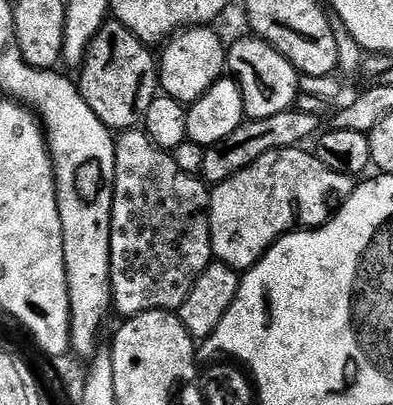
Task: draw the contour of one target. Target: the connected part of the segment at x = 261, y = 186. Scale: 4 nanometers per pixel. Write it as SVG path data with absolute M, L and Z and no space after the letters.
M304 149L272 150L246 169L234 173L229 180L213 186L210 194L210 230L214 255L221 264L239 271L251 269L281 237L299 227L312 229L326 224L340 203L354 194L356 185L351 178L324 167L324 163L320 163L313 152L305 153Z

